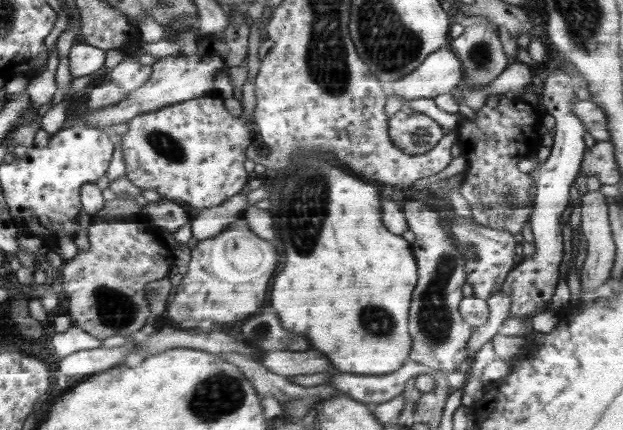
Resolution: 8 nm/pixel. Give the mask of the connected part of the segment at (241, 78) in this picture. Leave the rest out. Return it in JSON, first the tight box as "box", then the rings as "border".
{"box":[122,64,257,216],"border":[[[246,64],[232,67],[228,73],[234,87],[243,86],[243,109],[239,117],[226,112],[224,100],[210,98],[209,93],[141,114],[128,122],[130,130],[122,135],[128,164],[127,178],[142,190],[156,190],[168,199],[193,206],[192,216],[224,203],[248,182],[244,160],[250,144],[250,120],[254,106],[257,106],[255,81],[247,79]]]}

